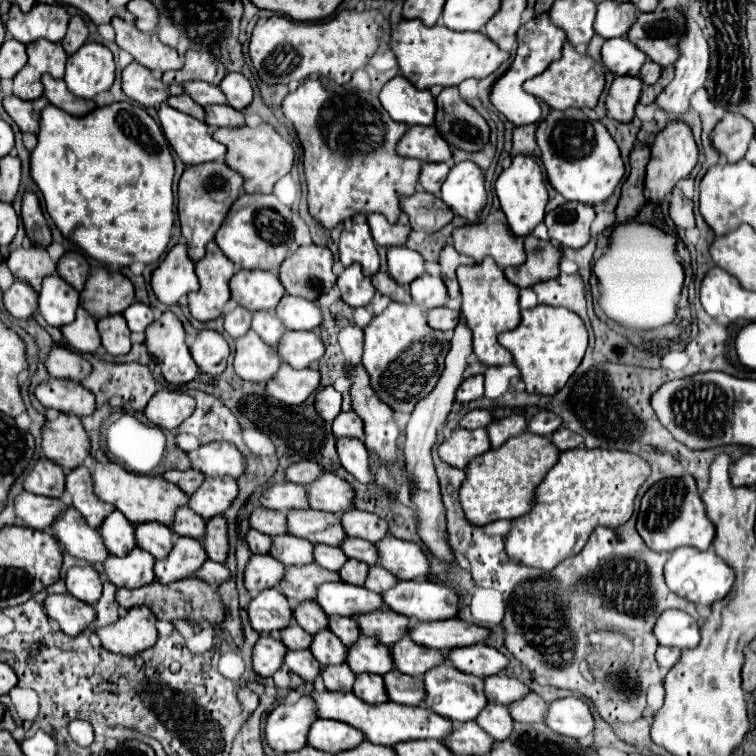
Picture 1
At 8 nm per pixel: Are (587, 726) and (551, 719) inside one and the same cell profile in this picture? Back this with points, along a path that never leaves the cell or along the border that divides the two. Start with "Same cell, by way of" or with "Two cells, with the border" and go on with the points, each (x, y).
Same cell, by way of (564, 714)

